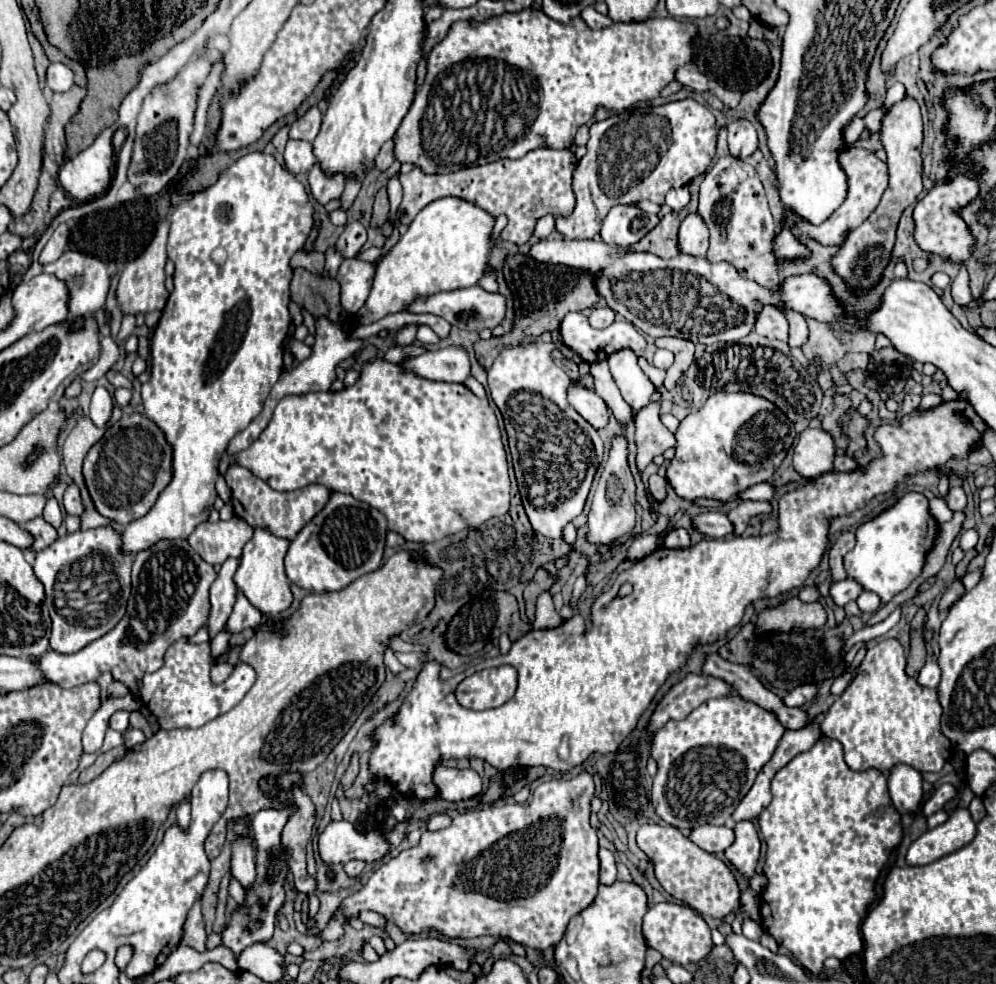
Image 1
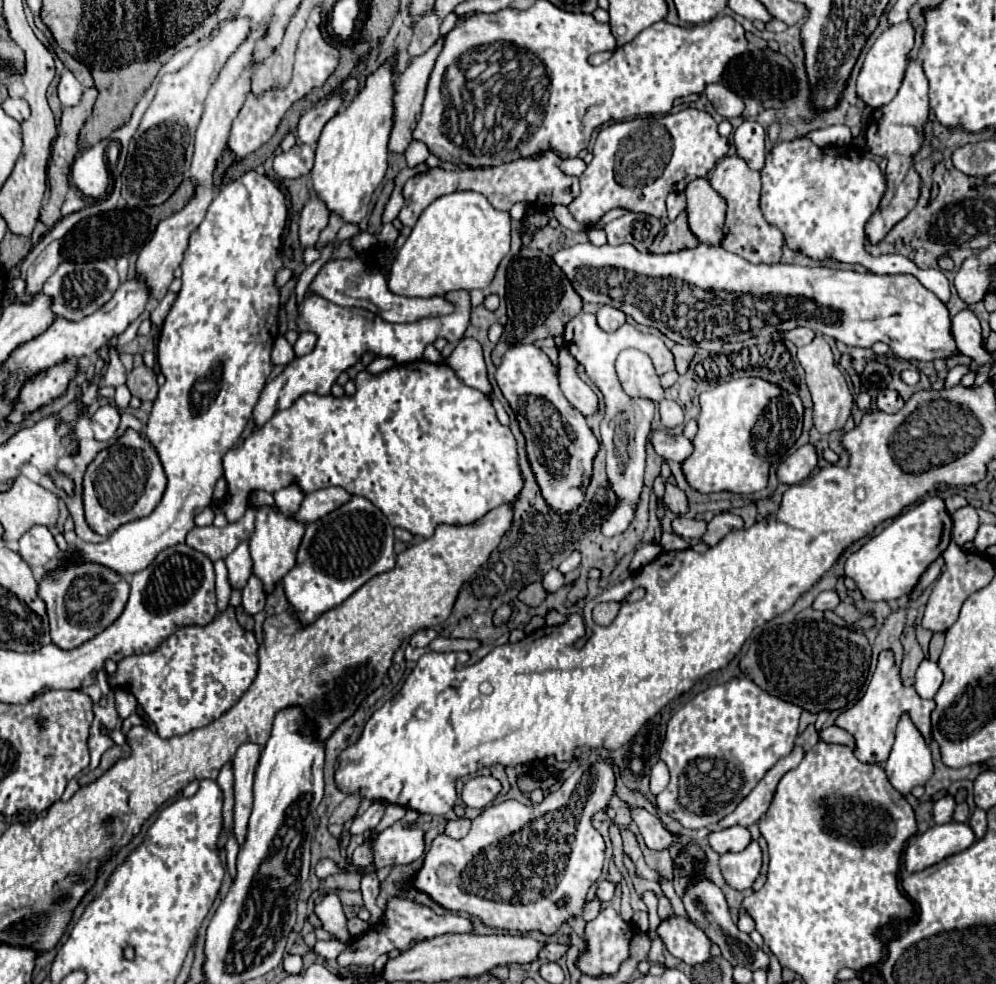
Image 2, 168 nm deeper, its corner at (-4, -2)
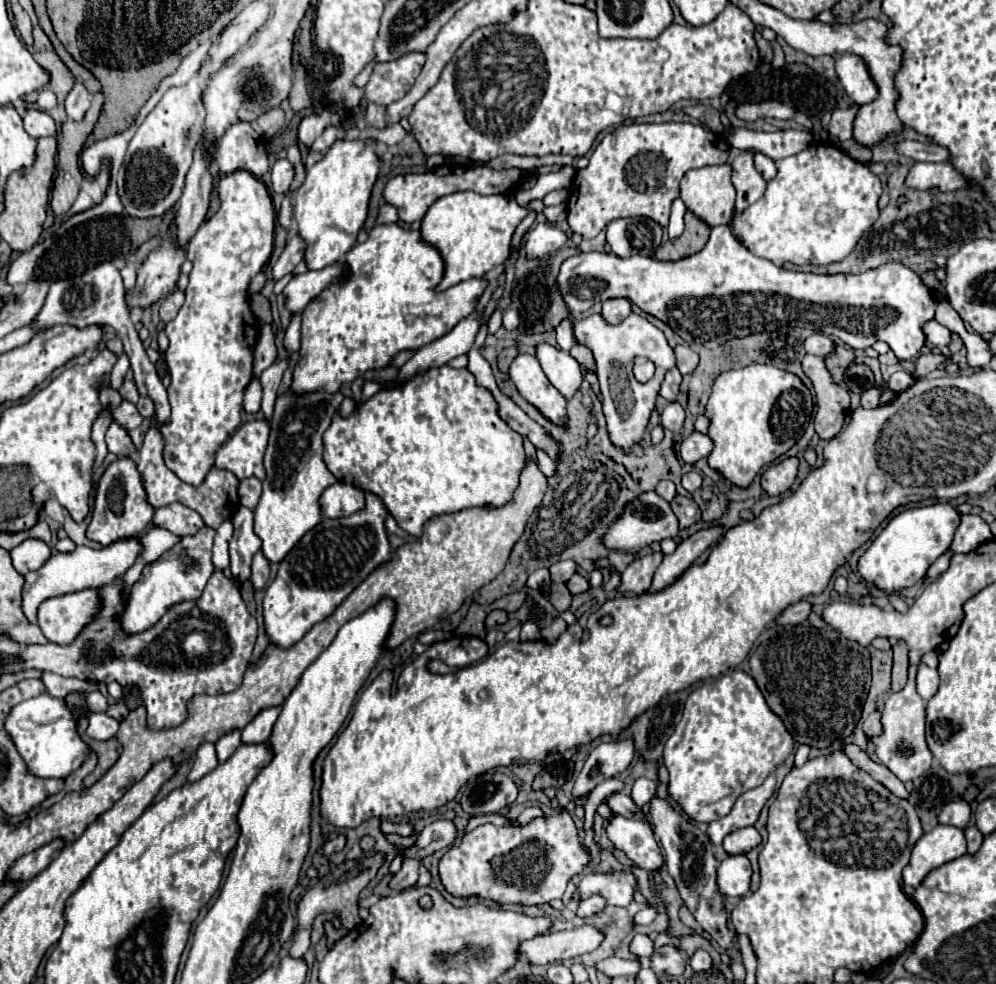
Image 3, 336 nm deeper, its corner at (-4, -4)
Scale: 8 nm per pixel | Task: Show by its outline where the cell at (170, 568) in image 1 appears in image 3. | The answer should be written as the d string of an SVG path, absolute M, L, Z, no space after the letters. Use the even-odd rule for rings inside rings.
M204 526L192 536L180 536L180 542L166 550L158 560L146 564L142 570L140 580L132 586L128 606L122 614L122 628L126 634L144 632L146 628L154 626L166 612L166 608L182 602L182 600L196 600L206 586L206 580L212 576L212 540L214 530Z

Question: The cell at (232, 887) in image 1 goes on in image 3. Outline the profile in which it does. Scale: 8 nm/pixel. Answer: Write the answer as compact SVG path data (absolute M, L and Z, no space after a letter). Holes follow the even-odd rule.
M230 730L228 734L224 734L224 736L216 742L218 760L220 760L220 762L228 760L240 744L242 744L242 740L240 740L240 730Z

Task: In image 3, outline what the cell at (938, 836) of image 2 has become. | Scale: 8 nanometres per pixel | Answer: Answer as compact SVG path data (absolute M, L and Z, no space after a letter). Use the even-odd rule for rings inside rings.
M938 824L932 832L924 834L914 846L910 864L902 872L902 880L906 886L918 888L928 872L964 854L966 854L964 830L956 826Z

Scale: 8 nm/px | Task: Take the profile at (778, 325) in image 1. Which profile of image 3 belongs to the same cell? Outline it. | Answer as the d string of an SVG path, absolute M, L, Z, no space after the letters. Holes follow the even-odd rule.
M812 334L810 338L806 338L804 346L806 346L806 352L810 352L814 356L830 358L834 354L834 342L826 334Z

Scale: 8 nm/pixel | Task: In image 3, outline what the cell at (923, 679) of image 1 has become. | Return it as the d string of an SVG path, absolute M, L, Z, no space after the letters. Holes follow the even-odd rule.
M920 664L916 684L918 684L918 694L924 700L930 700L938 690L938 672L934 668L928 668L926 664Z

